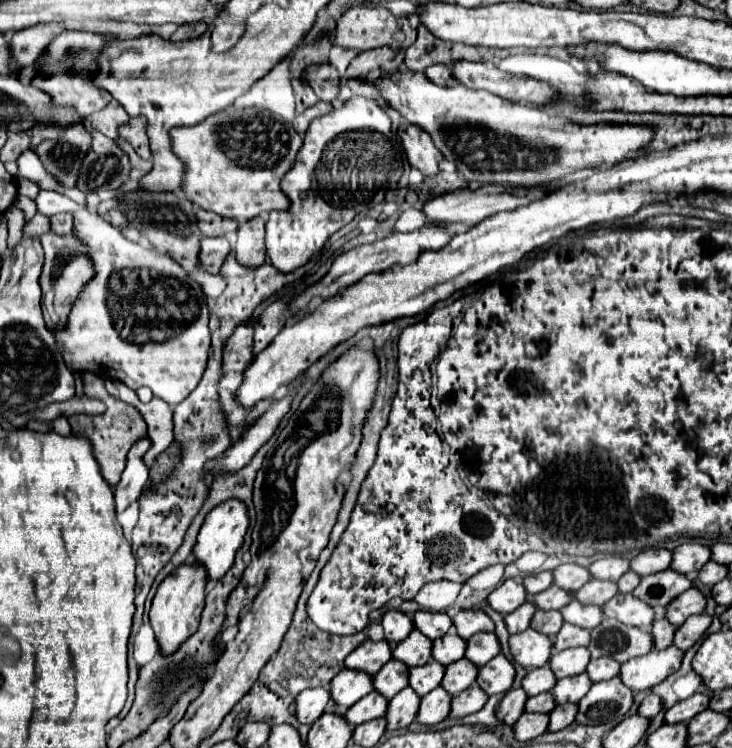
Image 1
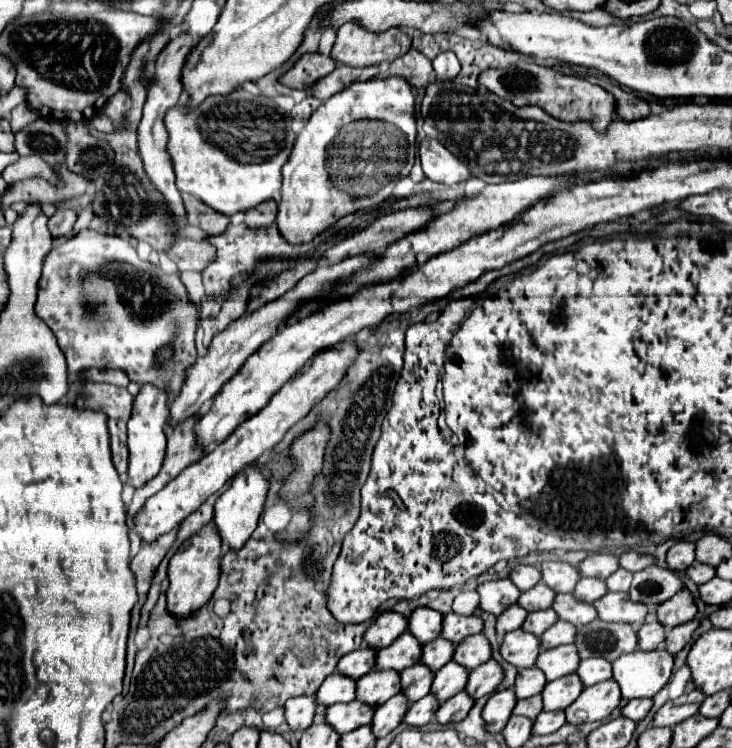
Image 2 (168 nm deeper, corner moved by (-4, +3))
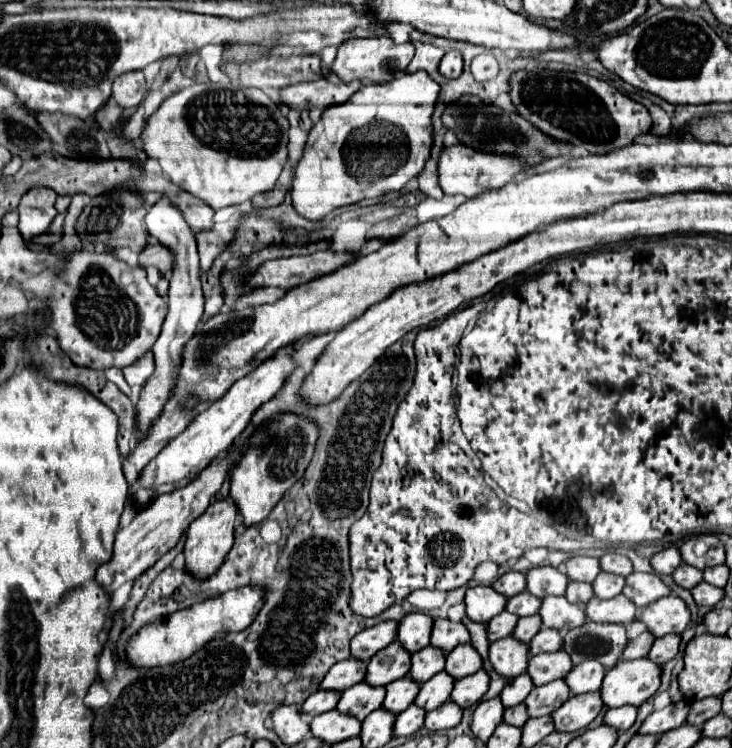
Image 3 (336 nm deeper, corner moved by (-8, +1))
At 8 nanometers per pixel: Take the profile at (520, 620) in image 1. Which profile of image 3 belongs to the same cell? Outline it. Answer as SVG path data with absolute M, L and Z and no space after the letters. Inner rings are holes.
M503 611L499 615L495 615L489 623L487 623L487 639L493 643L497 639L509 637L513 633L513 625L517 623L517 617L513 617L511 613Z

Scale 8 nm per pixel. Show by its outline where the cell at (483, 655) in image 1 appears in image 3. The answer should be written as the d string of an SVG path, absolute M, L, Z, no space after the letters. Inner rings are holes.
M459 645L447 653L445 659L445 673L449 673L453 679L461 679L481 669L481 657L471 645Z

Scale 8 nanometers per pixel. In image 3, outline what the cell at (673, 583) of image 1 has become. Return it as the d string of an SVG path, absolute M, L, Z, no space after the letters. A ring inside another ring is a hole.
M631 573L629 577L625 577L623 595L639 609L657 601L657 597L665 597L669 593L669 587L655 573Z

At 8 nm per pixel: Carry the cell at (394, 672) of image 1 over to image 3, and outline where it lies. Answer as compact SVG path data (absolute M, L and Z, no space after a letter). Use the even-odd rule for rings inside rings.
M357 683L357 685L353 685L341 693L341 699L339 699L335 709L361 721L371 711L381 707L383 697L385 697L385 689L373 689L371 685Z

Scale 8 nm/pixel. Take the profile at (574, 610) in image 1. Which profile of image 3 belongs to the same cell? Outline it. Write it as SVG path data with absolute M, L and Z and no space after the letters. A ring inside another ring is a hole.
M545 597L539 609L539 615L541 615L543 627L557 629L559 633L565 633L587 621L585 611L579 605L569 603L565 597Z

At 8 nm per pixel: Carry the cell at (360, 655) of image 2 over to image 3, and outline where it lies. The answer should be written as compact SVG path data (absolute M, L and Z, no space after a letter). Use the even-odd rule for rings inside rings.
M345 659L329 669L329 673L321 681L319 689L345 691L347 687L361 683L363 679L365 679L365 663L357 661L357 659Z

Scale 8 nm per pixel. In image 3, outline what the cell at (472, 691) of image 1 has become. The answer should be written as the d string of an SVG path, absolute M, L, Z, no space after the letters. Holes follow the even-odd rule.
M447 701L445 705L429 711L425 715L425 723L423 725L429 731L447 731L451 727L457 727L461 717L463 717L463 711L457 709L457 705L453 705L451 701Z

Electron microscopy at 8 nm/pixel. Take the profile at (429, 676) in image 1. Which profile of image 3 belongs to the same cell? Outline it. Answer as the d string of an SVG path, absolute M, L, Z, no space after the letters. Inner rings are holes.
M401 677L401 679L393 681L393 685L387 685L385 691L387 691L387 695L385 695L381 707L385 711L397 715L413 703L413 697L417 697L415 693L419 691L419 685L415 681L409 681L409 677Z

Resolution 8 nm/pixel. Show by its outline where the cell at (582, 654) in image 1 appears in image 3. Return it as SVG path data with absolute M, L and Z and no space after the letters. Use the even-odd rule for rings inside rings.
M539 653L537 657L529 659L529 667L527 667L527 675L531 677L533 685L545 685L549 681L555 679L563 679L565 673L569 673L569 669L573 667L573 663L569 661L567 653Z

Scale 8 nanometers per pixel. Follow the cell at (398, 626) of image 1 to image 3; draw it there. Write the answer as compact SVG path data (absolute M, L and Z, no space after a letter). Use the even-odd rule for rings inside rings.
M383 621L357 633L351 641L351 657L359 661L369 661L369 657L373 657L377 651L395 641L395 633L397 633L395 621Z

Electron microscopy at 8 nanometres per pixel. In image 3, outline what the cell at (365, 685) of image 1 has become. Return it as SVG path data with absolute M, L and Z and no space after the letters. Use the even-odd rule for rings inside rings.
M317 691L317 693L313 693L313 695L301 705L301 713L305 713L305 715L321 715L321 713L325 713L325 711L331 711L331 709L335 709L339 697L341 697L341 693Z

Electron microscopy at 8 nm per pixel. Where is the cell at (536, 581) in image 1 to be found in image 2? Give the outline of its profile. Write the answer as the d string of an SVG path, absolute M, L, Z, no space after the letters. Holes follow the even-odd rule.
M517 565L509 579L521 589L521 591L529 591L531 587L535 587L537 583L541 583L541 569L533 567L533 565Z

